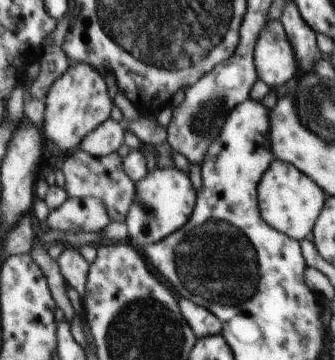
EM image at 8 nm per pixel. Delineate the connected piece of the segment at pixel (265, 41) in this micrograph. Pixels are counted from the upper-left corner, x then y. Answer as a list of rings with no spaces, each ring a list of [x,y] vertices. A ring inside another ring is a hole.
[[[268,19],[263,26],[254,47],[254,64],[258,79],[264,81],[271,89],[277,89],[291,78],[298,77],[296,57],[280,19]]]

